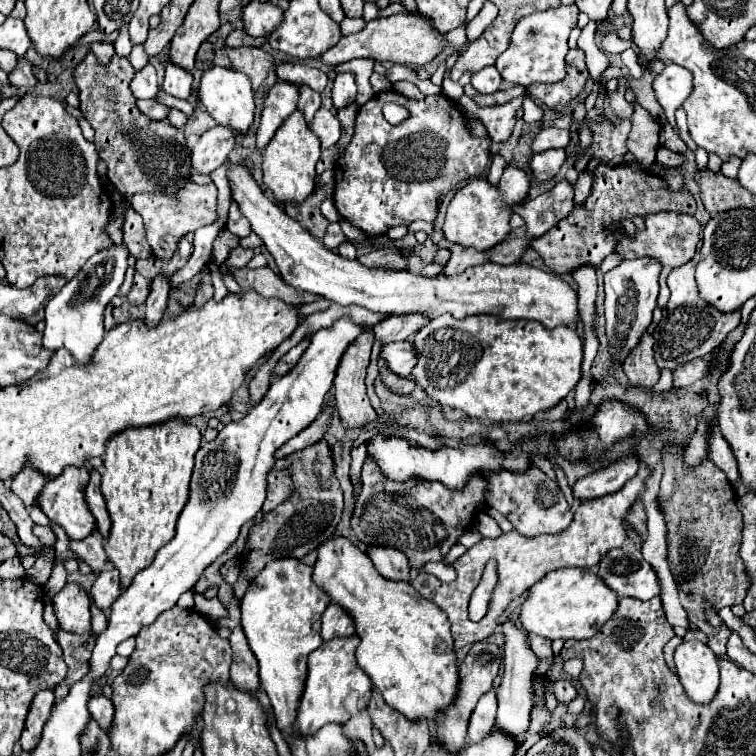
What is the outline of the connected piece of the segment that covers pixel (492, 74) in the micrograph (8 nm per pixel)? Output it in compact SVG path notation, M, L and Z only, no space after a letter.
M489 65L489 67L483 67L481 71L473 73L471 85L479 93L495 93L499 89L499 85L501 85L501 75L493 65Z

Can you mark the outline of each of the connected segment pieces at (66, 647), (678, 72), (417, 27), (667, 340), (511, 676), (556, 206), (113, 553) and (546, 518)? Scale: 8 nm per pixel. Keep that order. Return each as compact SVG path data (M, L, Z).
M59 629L55 633L55 637L57 637L57 643L63 649L63 659L69 667L67 679L59 687L55 687L55 703L57 703L89 671L87 663L91 659L95 635L93 635L93 631L85 631L83 635L79 635L79 633L67 633L67 631Z
M669 63L665 67L665 71L661 75L657 75L653 81L655 99L665 109L665 115L676 131L677 127L673 115L679 109L679 105L683 103L683 99L689 97L691 89L693 89L691 83L693 83L691 73L679 65L675 65L675 63Z
M397 13L391 17L369 21L363 31L341 37L341 41L335 47L331 47L321 57L321 61L325 65L335 67L339 63L345 63L345 61L351 61L357 57L365 57L365 59L373 59L373 61L389 61L389 63L401 63L401 65L409 65L409 67L423 67L423 65L431 63L443 51L443 47L445 47L443 35L433 27L431 19L419 17L419 15Z
M689 261L683 263L681 267L675 267L667 277L671 297L669 303L663 307L663 319L659 321L653 333L655 337L653 351L659 369L675 369L677 365L709 355L741 323L741 311L723 313L715 311L715 307L711 307L709 303L703 303L693 273L695 273L695 263Z
M511 619L501 621L501 631L505 635L505 649L503 649L505 671L503 671L501 685L497 689L499 709L497 709L497 721L493 725L493 731L499 731L499 733L507 735L509 739L515 739L515 747L521 747L525 743L525 733L527 733L527 727L529 727L531 709L535 705L533 703L531 681L533 681L533 675L537 673L539 659L537 659L537 655L531 651L529 643L527 643L527 633L523 629L517 629Z
M563 179L551 191L527 201L525 205L514 205L512 210L525 219L527 239L537 239L565 219L573 209L573 187Z
M171 419L159 427L127 429L107 441L101 493L111 517L111 531L105 553L121 573L121 589L127 589L137 571L151 565L155 551L175 537L175 523L187 503L193 457L201 439L197 427Z
M529 467L527 471L521 471L521 473L507 471L507 469L489 471L489 473L483 473L483 477L487 481L487 495L485 495L487 505L501 511L521 535L535 537L543 533L561 533L573 521L573 513L557 481L549 479L537 467Z

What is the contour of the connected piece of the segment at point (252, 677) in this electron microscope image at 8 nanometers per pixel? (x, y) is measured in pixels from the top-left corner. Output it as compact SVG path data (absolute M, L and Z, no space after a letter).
M237 625L231 631L229 643L233 647L233 665L231 665L231 683L247 693L255 693L259 687L259 675L257 675L257 659L253 651L249 649L249 643L245 639L245 633L241 625Z

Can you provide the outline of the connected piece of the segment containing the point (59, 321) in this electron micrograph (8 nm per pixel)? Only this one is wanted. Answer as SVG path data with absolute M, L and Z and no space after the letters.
M111 245L103 251L97 251L81 269L79 273L47 303L45 307L45 331L43 331L43 345L51 351L61 347L69 349L79 363L89 363L91 355L95 353L99 341L103 339L103 311L107 303L117 295L123 275L127 271L127 247Z

